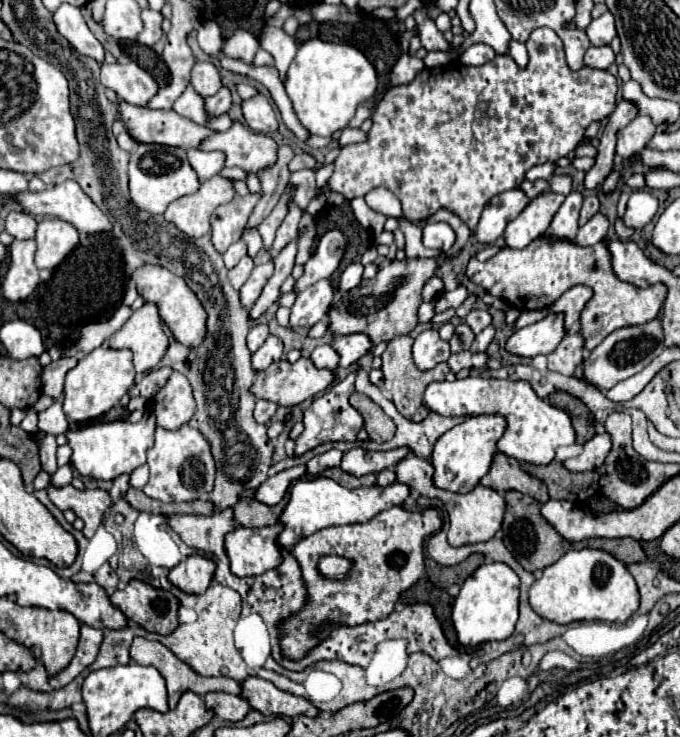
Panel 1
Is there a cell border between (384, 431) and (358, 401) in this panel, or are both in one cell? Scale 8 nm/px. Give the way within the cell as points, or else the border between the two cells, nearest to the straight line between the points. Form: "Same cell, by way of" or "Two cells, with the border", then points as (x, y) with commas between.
Same cell, by way of (374, 415)

